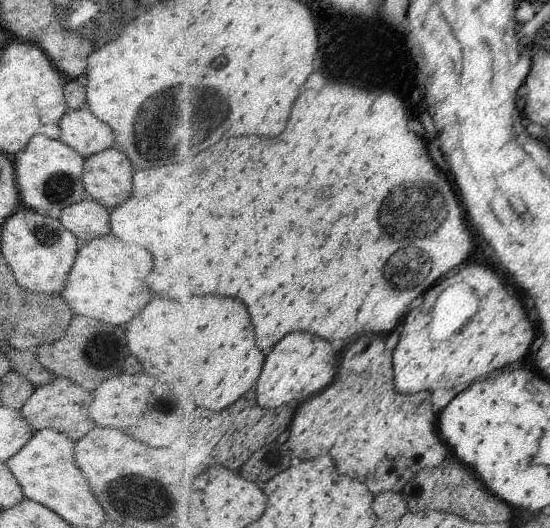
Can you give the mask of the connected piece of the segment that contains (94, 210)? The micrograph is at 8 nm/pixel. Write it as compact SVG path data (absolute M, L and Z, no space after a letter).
M87 197L63 209L58 219L77 239L91 243L111 233L110 212L110 209Z

